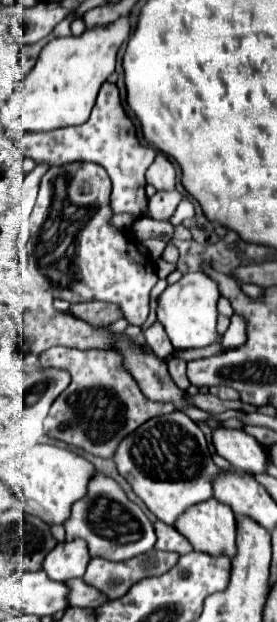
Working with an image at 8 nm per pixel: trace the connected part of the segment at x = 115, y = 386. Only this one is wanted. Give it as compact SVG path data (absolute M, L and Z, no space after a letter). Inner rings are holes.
M55 346L39 354L39 370L61 368L71 374L71 384L53 402L45 420L47 434L55 440L81 448L93 456L111 458L119 442L149 418L175 410L169 402L153 402L139 390L135 378L123 366L123 354L115 350L75 350Z

